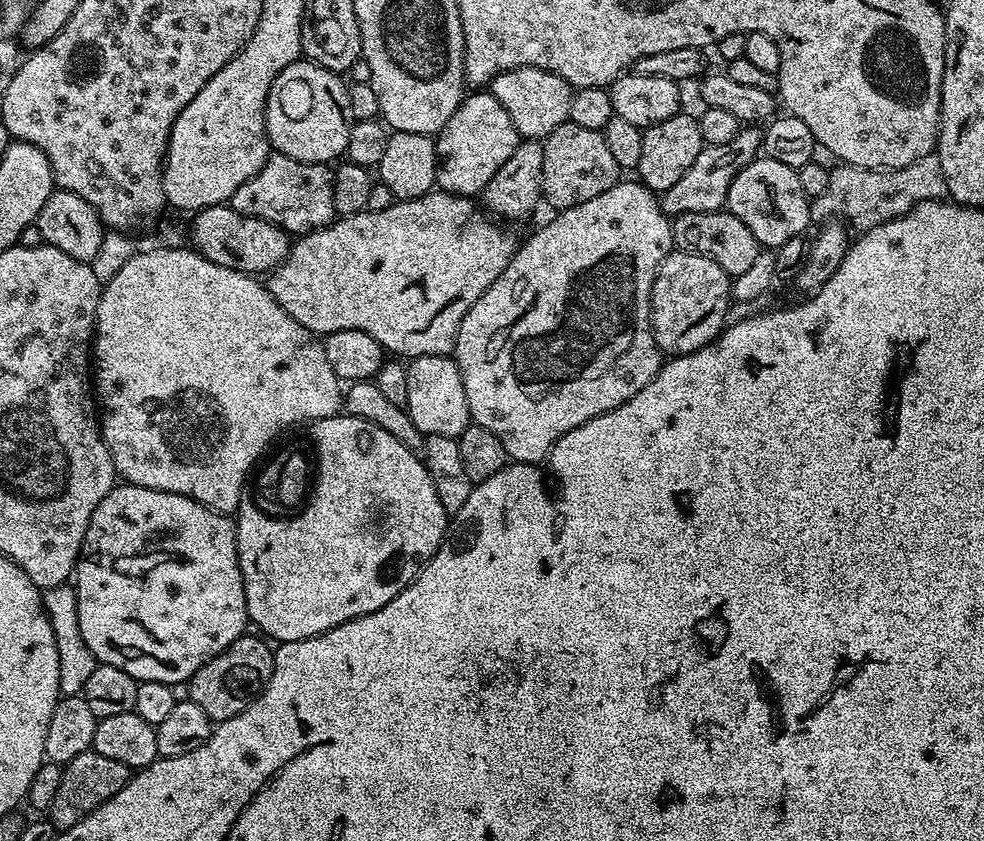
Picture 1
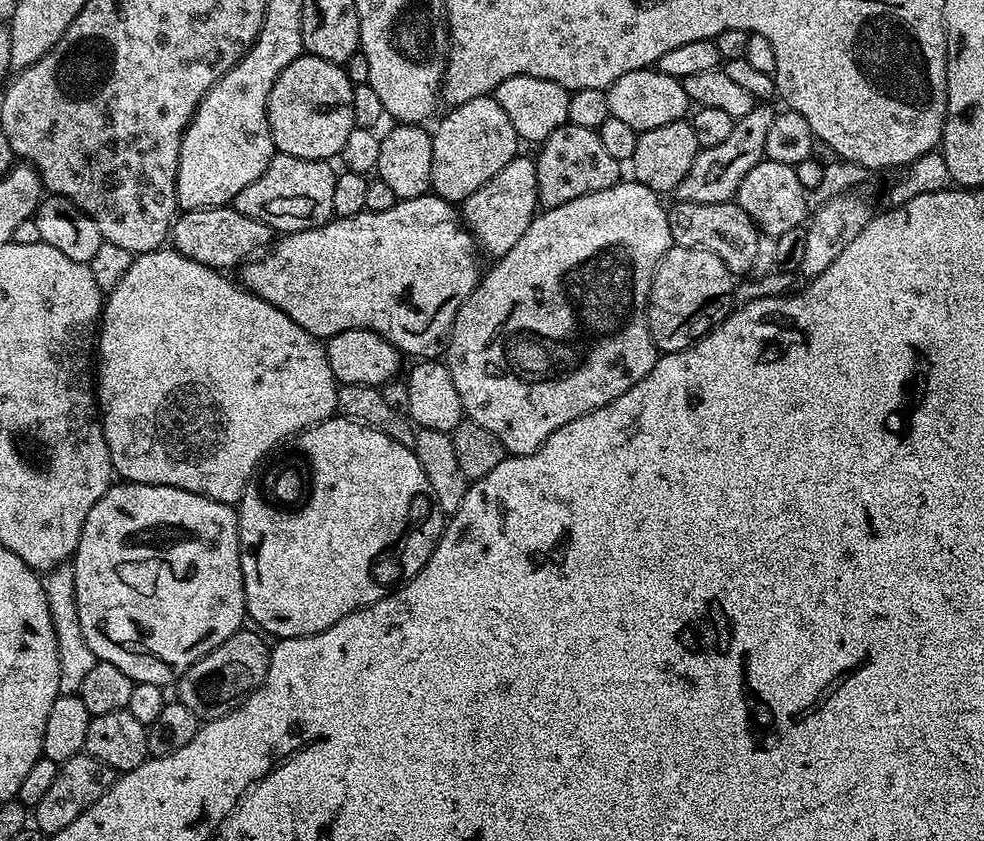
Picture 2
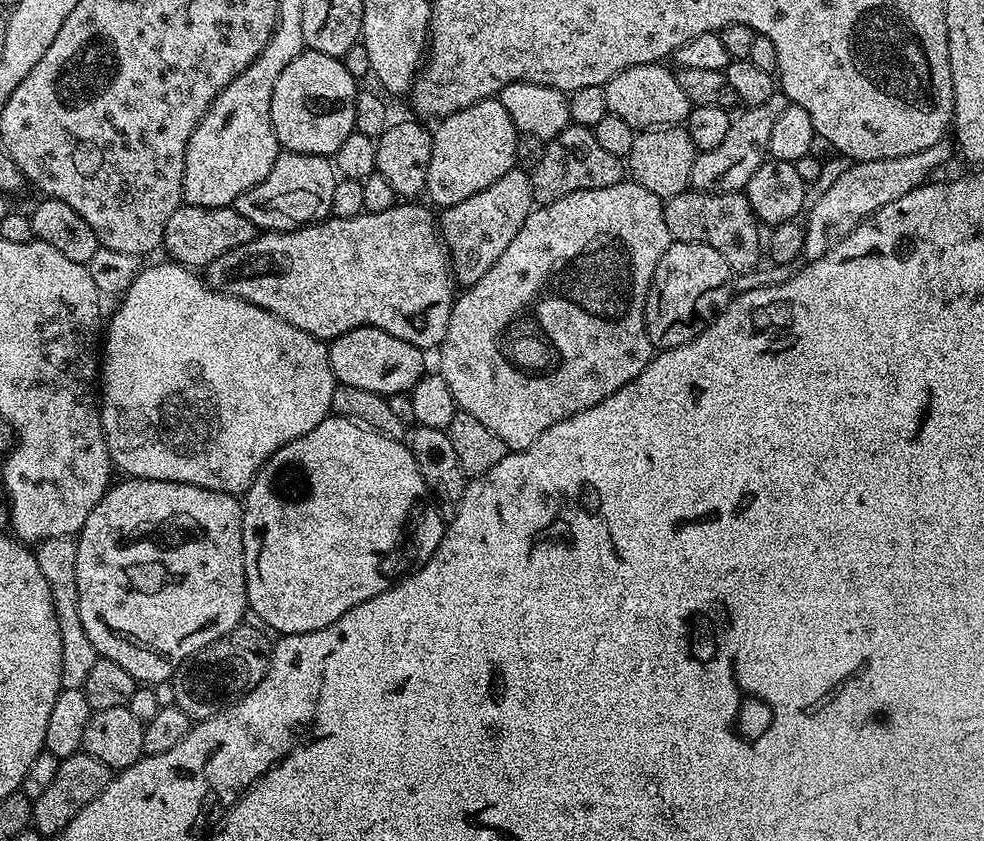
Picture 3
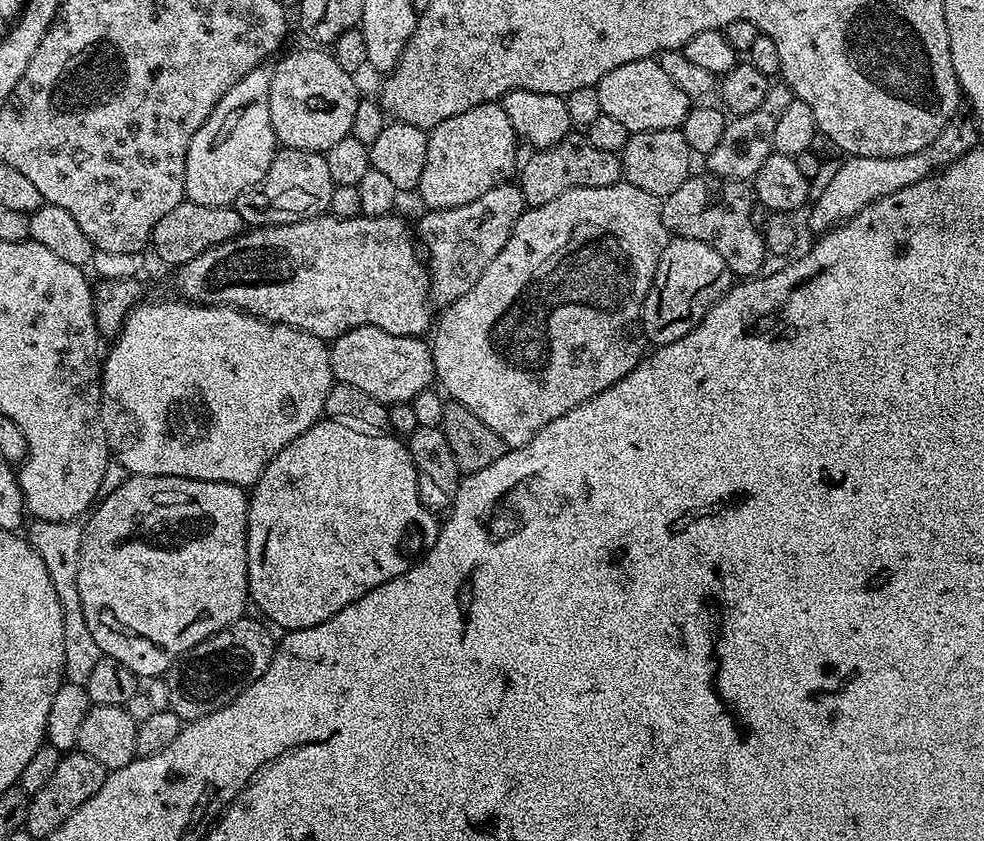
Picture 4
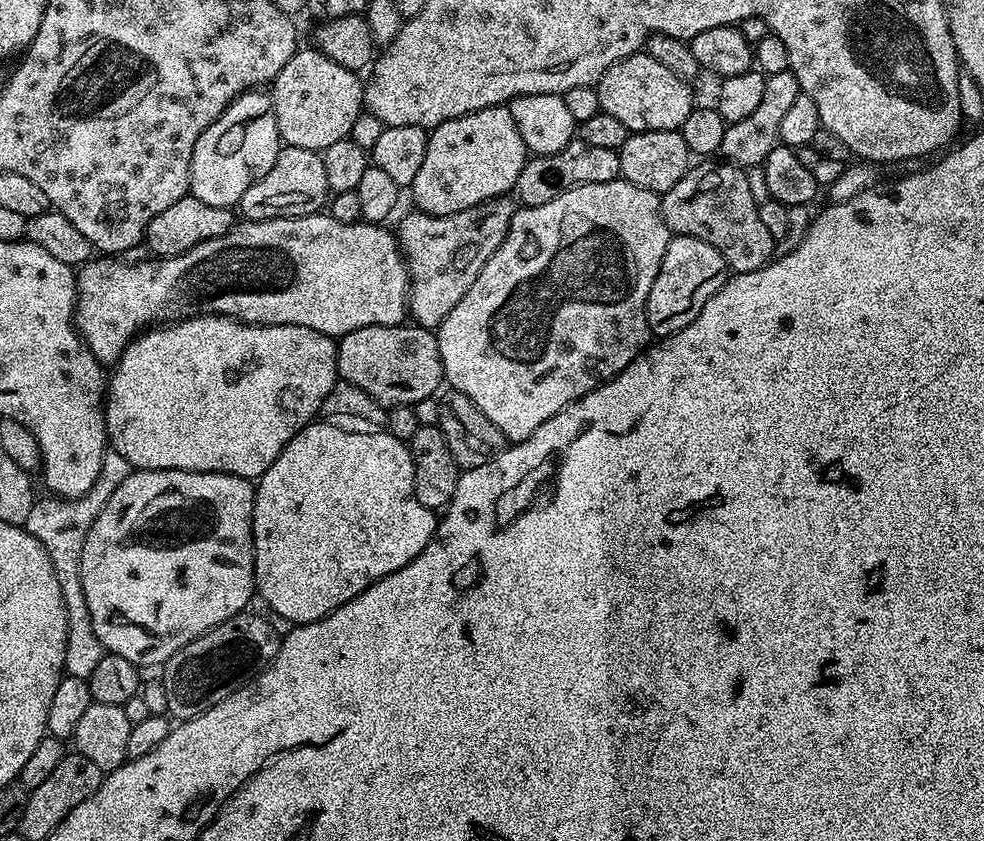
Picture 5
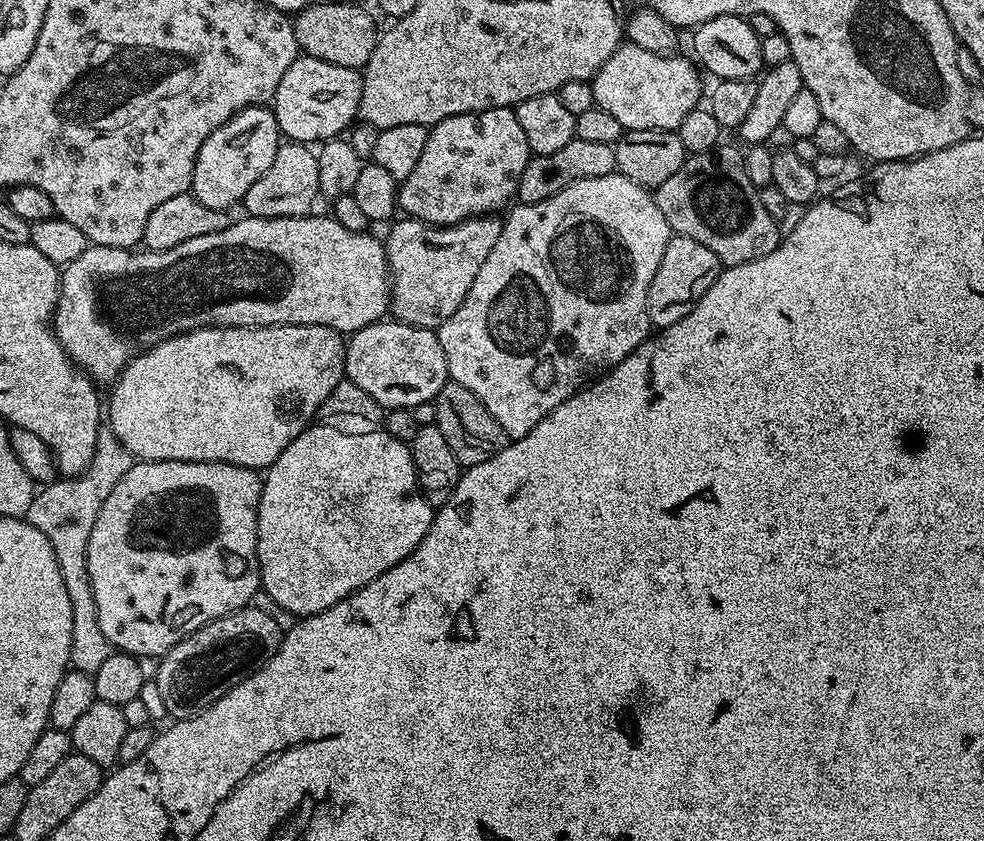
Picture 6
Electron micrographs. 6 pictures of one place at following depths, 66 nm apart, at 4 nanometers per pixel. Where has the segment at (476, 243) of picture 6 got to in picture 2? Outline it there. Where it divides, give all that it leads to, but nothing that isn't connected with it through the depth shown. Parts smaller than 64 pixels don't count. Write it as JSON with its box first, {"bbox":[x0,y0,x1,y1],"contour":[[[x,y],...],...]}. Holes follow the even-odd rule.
{"bbox":[462,154,539,258],"contour":[[[518,154],[506,162],[490,182],[474,190],[474,194],[462,202],[462,223],[471,232],[481,253],[489,252],[492,258],[499,258],[526,234],[526,226],[538,215],[539,203],[536,161],[531,155]]]}

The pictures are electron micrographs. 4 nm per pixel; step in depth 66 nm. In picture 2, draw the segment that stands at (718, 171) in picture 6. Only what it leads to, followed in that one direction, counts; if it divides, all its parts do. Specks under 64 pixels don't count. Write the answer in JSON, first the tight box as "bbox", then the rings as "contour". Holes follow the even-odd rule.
{"bbox":[668,202,761,278],"contour":[[[676,202],[668,208],[668,221],[672,242],[678,248],[697,248],[718,254],[722,262],[740,278],[752,272],[754,258],[758,254],[758,238],[761,233],[756,223],[735,202]],[[674,205],[674,206],[673,206]],[[746,272],[746,273],[743,273]]]}

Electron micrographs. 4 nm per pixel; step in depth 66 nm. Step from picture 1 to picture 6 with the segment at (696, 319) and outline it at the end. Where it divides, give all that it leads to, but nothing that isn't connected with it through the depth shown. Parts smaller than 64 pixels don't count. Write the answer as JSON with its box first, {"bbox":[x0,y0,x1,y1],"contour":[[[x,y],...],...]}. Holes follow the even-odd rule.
{"bbox":[646,235,722,330],"contour":[[[673,235],[666,246],[666,254],[662,254],[662,263],[658,265],[658,274],[654,274],[654,282],[650,282],[650,294],[646,302],[648,323],[659,330],[666,326],[674,326],[674,322],[682,322],[694,306],[698,306],[698,298],[714,286],[720,277],[722,265],[714,250],[702,246],[702,242],[694,242],[694,238]]]}

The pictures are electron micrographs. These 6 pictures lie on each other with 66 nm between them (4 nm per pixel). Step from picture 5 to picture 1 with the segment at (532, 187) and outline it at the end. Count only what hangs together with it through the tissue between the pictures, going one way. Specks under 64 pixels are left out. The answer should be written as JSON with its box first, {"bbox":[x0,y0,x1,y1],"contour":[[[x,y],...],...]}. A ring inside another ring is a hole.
{"bbox":[542,120,622,210],"contour":[[[567,120],[558,130],[544,137],[542,150],[542,190],[543,203],[549,204],[552,210],[563,210],[570,206],[578,206],[582,202],[590,202],[590,198],[598,198],[598,194],[606,194],[610,186],[621,179],[622,169],[610,155],[603,132],[585,130],[574,121]]]}

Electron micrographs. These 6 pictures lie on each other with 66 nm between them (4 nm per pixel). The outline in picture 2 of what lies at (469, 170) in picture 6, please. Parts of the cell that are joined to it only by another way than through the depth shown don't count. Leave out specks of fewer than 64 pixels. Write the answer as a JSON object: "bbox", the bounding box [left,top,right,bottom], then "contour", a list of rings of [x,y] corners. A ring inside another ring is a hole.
{"bbox":[431,96,518,206],"contour":[[[479,96],[470,102],[455,105],[440,120],[432,137],[432,187],[431,191],[456,206],[474,190],[478,190],[506,162],[518,155],[518,137],[510,118],[502,111],[502,106],[491,96]]]}

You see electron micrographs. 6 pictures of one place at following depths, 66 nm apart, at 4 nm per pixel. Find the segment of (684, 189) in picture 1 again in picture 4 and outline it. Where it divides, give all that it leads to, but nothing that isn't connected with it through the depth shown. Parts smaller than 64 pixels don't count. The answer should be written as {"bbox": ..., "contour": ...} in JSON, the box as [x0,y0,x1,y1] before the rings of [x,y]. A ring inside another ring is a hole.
{"bbox":[706,83,794,182],"contour":[[[776,83],[769,87],[766,99],[751,114],[742,114],[729,119],[718,146],[714,146],[714,150],[706,158],[707,171],[711,175],[718,176],[721,180],[748,182],[755,178],[758,170],[762,170],[762,162],[766,162],[766,158],[772,153],[776,125],[786,106],[790,106],[790,102],[794,99],[787,84]]]}

